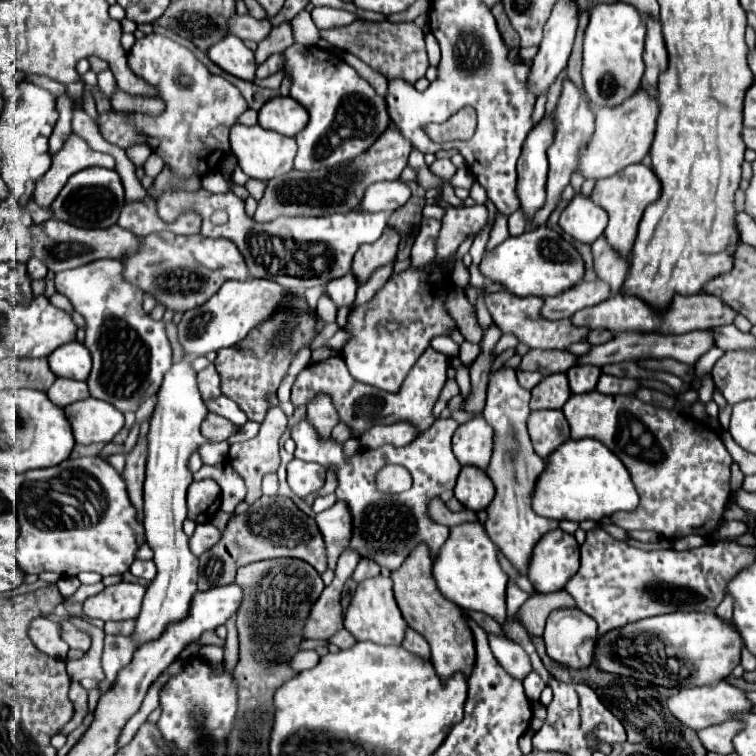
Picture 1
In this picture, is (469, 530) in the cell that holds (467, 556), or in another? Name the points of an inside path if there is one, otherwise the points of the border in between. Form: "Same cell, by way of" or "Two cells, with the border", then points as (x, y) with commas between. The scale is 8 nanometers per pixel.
Same cell, by way of (464, 547)

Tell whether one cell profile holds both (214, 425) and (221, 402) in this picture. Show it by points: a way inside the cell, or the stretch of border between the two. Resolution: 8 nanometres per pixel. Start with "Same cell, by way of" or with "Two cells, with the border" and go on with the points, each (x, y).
Two cells, with the border (209, 413), (224, 416), (224, 418), (230, 420), (231, 423), (234, 423), (236, 426), (240, 427)

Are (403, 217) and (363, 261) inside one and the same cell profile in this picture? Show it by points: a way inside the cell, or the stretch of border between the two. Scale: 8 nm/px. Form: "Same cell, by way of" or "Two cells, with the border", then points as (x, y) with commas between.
Two cells, with the border (387, 227), (394, 228), (394, 230), (398, 231), (399, 235), (401, 236), (401, 241), (399, 241), (399, 250), (396, 256), (396, 260)

